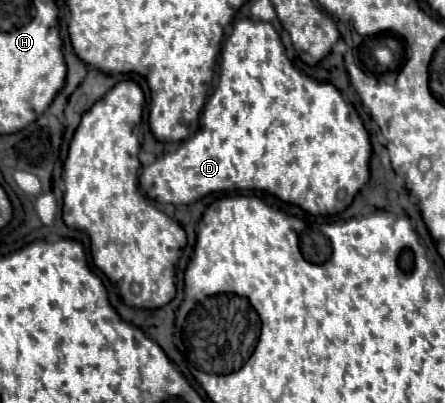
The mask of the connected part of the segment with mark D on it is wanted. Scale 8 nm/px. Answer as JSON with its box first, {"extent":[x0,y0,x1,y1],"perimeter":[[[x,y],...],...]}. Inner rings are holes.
{"extent":[141,18,371,216],"perimeter":[[[243,18],[239,22],[233,24],[233,32],[227,36],[225,44],[223,44],[223,52],[221,52],[221,80],[217,90],[213,92],[213,96],[207,100],[201,122],[199,122],[199,130],[189,138],[183,140],[179,144],[179,148],[175,152],[169,152],[161,158],[157,158],[153,164],[145,166],[141,172],[141,188],[145,190],[145,194],[149,198],[157,198],[163,204],[189,204],[195,202],[199,198],[203,198],[205,194],[211,192],[229,192],[229,190],[265,190],[271,192],[273,196],[277,196],[283,202],[289,204],[297,204],[301,206],[305,212],[309,214],[319,214],[319,216],[331,216],[337,212],[343,212],[355,198],[355,194],[367,184],[369,180],[369,160],[371,160],[371,140],[369,140],[369,132],[363,126],[363,120],[359,116],[359,112],[355,110],[355,106],[347,104],[341,96],[341,92],[327,82],[317,82],[313,78],[309,78],[307,74],[303,74],[285,54],[285,46],[281,42],[279,32],[273,28],[271,22],[261,22],[261,20],[251,20],[251,18]]]}

